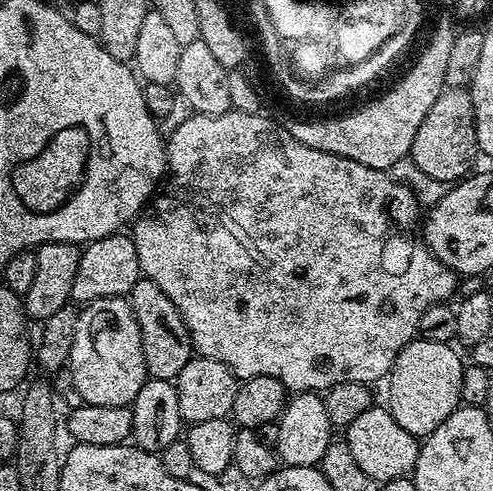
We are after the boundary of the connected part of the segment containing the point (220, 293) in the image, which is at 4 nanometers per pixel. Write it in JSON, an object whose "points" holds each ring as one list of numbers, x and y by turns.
{"points":[[233,109,221,115,198,115,192,113,189,116,189,119,182,120,173,129,172,136,170,134,167,136,168,165,166,168,166,182,163,184,159,194,151,200,150,205,145,207,139,218,131,224,130,234,134,245,138,249,141,276,154,281,154,285,158,285,158,289,162,289,162,293,166,293,166,297,170,297,170,301,174,301,182,321,188,326,195,354,206,359,222,361,222,365,229,367,236,374,237,379,241,381,250,377,274,377,278,381,282,381,282,385,292,393,323,393,334,385,342,385,342,381,358,381,359,383,376,385,376,382,381,378,381,382,391,372,400,350,417,338,418,321,422,321,422,313,426,313,426,309,430,309,430,305,435,303,448,303,451,300,451,295,456,291,456,282,458,282,456,272,451,271,446,265,442,265,442,261,438,261,438,257,434,257,432,250,424,244,423,238,417,232,416,235,412,232,415,227,417,230,418,220,422,215,422,207,417,203,414,193,406,185,392,179,388,171,370,169,366,165,358,165,358,161,350,161,346,157,338,157,334,153,322,153,322,149,310,149,310,145,302,145,302,141,295,139,288,132,288,128,283,122,275,123,274,120,267,119,264,113,246,113,245,111]]}

